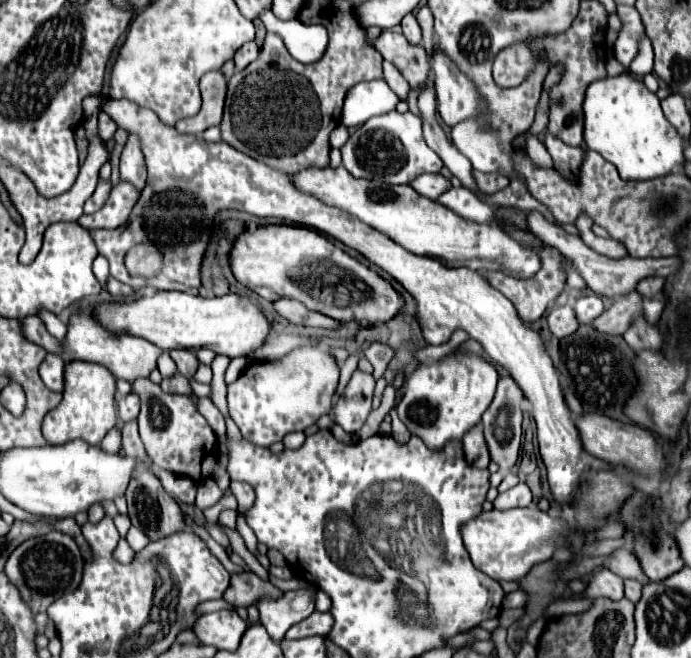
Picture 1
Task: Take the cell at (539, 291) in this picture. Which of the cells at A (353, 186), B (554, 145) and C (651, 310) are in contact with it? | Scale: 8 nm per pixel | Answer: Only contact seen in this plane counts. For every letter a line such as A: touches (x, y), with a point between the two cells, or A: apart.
A: touches (519, 276)
B: apart
C: apart

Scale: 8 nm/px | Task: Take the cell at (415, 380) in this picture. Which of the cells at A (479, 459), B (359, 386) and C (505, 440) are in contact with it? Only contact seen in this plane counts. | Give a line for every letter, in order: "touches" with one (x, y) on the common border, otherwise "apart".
A: touches (469, 430)
B: apart
C: touches (491, 401)

